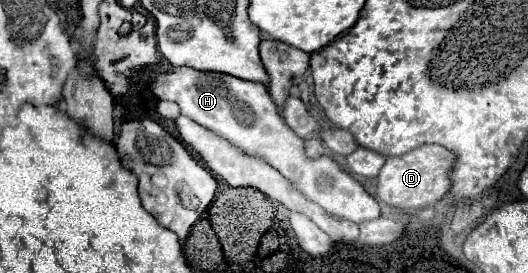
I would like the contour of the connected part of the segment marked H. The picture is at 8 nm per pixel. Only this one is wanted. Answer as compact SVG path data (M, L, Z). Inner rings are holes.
M188 66L182 68L174 68L170 72L160 72L156 76L156 80L150 84L150 90L154 92L156 98L160 100L172 100L180 106L182 114L188 116L190 120L198 122L200 126L212 130L214 134L218 134L220 138L232 142L236 148L240 148L242 152L246 152L248 156L258 156L262 160L266 160L270 166L274 166L280 174L284 174L292 186L296 186L310 202L316 202L318 206L322 206L328 214L338 216L338 218L346 218L350 222L366 222L366 220L374 220L380 216L380 206L378 202L364 190L364 186L354 180L350 174L346 174L332 158L328 156L320 156L316 160L308 158L304 154L304 140L300 136L296 136L286 122L280 118L276 104L272 102L268 88L260 82L248 82L230 74L218 74L218 72L200 72Z

